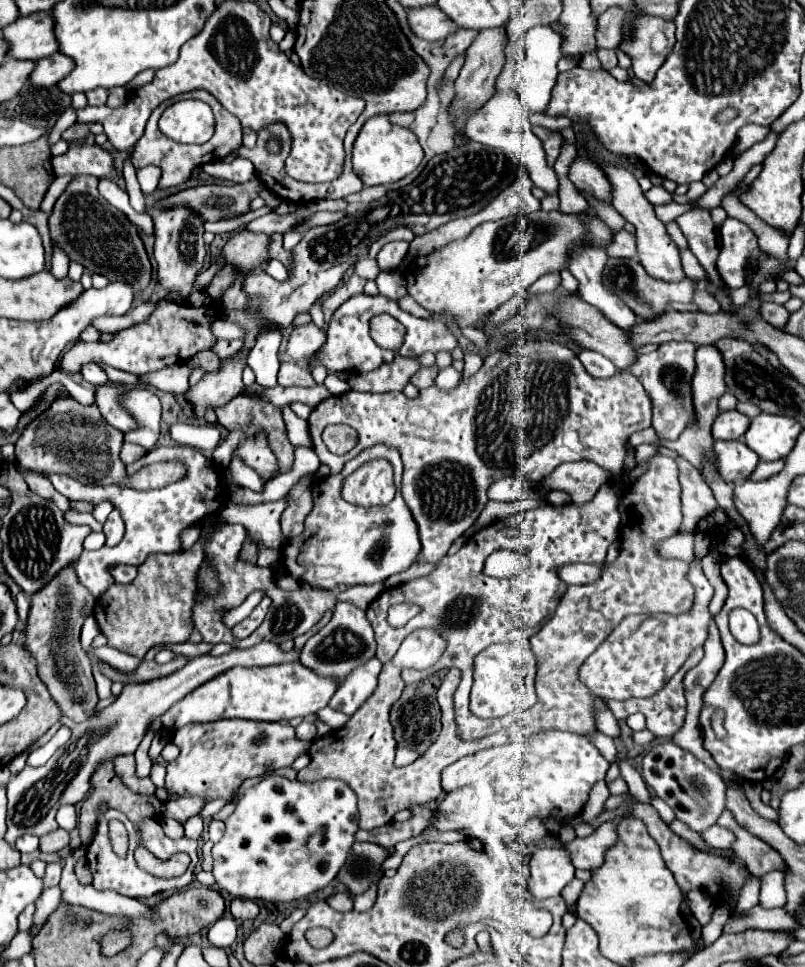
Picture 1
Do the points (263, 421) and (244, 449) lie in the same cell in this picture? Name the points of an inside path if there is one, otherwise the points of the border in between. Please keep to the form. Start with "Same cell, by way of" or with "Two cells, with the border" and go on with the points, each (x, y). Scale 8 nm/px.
Two cells, with the border (245, 439), (257, 438), (258, 435), (265, 434), (270, 449), (276, 455), (276, 461), (278, 461), (277, 476)

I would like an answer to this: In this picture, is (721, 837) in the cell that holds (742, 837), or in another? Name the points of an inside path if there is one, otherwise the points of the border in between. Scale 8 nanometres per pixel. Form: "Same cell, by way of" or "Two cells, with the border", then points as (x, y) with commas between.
Two cells, with the border (717, 824), (721, 825), (722, 827), (731, 828), (731, 830), (735, 832), (736, 842), (732, 843), (731, 850)

